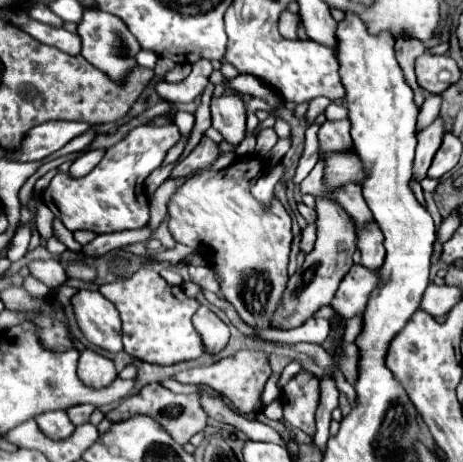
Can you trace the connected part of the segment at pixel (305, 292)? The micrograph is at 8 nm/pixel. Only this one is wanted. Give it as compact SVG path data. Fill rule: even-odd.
M317 197L317 221L315 223L319 227L315 247L311 253L307 253L303 267L299 267L297 273L289 277L289 283L283 291L279 307L271 317L273 329L287 331L287 329L293 329L295 325L299 327L303 325L301 321L307 321L321 307L329 305L335 295L335 287L339 287L339 279L343 279L343 275L353 267L351 255L355 253L357 235L351 231L351 223L347 223L347 215L343 215L343 211L339 211L339 207L331 203L331 199Z

